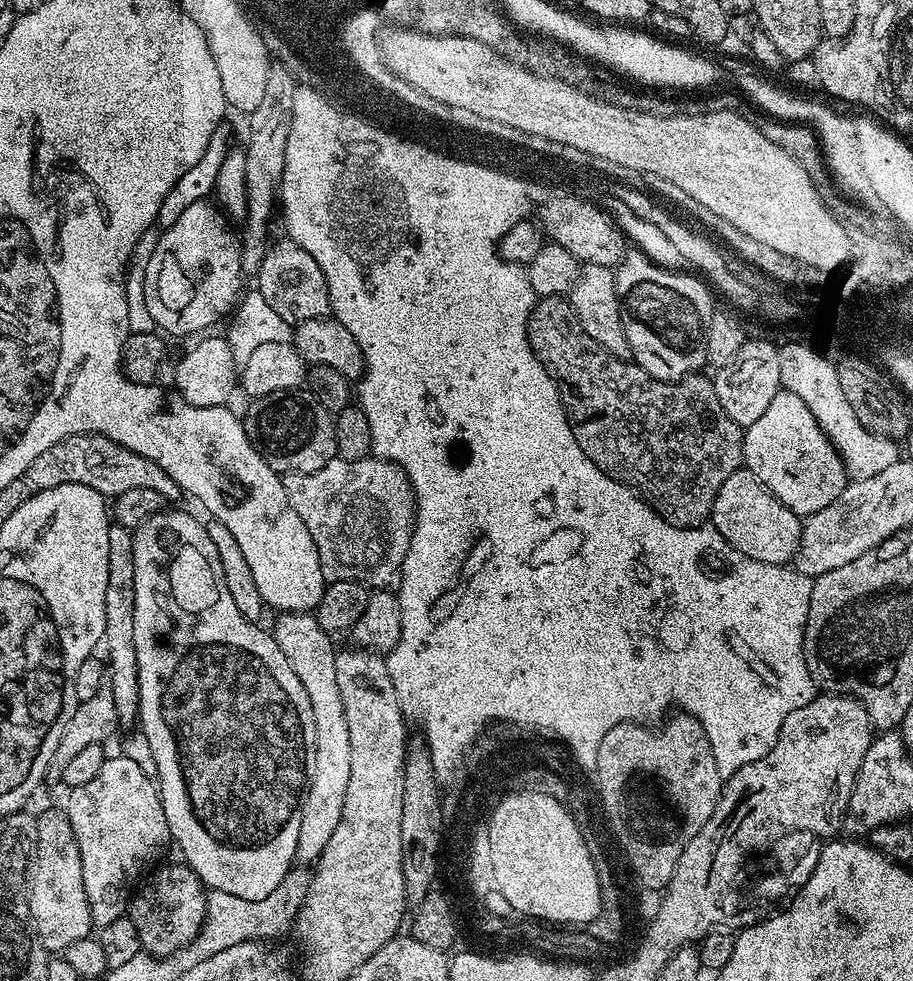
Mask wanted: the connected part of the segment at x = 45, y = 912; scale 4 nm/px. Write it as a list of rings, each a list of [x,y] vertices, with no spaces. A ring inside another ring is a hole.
[[[48,808],[36,816],[36,846],[30,865],[30,875],[26,880],[28,897],[28,919],[36,933],[40,945],[49,954],[63,953],[74,942],[86,938],[93,931],[92,910],[86,896],[86,886],[82,878],[82,858],[78,850],[78,842],[74,834],[74,826],[70,822],[67,811]]]

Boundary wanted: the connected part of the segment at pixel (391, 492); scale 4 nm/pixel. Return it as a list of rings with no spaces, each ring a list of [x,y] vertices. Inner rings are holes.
[[[333,458],[326,466],[322,466],[322,470],[314,470],[313,472],[294,472],[283,477],[284,489],[290,498],[290,506],[294,506],[294,510],[298,514],[298,518],[302,518],[302,522],[306,526],[306,530],[310,530],[310,538],[314,538],[314,546],[318,550],[318,558],[322,566],[322,574],[325,581],[328,582],[358,582],[367,586],[372,590],[380,590],[388,584],[404,567],[404,559],[406,558],[406,550],[410,546],[410,538],[412,537],[412,525],[414,523],[414,513],[416,510],[416,496],[412,492],[412,486],[408,483],[407,476],[396,467],[395,464],[389,464],[386,460],[379,458],[369,458],[367,460],[341,460]]]

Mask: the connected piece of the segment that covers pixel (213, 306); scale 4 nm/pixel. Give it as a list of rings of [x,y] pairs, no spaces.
[[[207,199],[196,200],[195,202],[193,202],[193,204],[188,204],[186,207],[184,207],[184,209],[182,210],[182,214],[178,218],[178,222],[174,222],[174,226],[170,226],[169,228],[163,229],[163,231],[161,231],[159,233],[159,240],[157,242],[157,246],[154,247],[154,252],[150,257],[149,265],[146,266],[146,276],[145,276],[146,308],[148,310],[150,310],[150,315],[153,318],[153,322],[155,324],[155,327],[157,329],[159,329],[159,331],[161,333],[167,334],[166,332],[169,332],[169,334],[172,336],[188,336],[191,334],[191,332],[200,332],[200,331],[201,331],[200,333],[203,333],[205,330],[208,330],[208,329],[203,330],[203,328],[208,328],[211,326],[211,324],[218,323],[219,320],[222,319],[224,315],[226,315],[225,317],[227,317],[229,315],[229,313],[231,313],[233,311],[233,309],[236,308],[238,301],[241,299],[242,289],[240,290],[240,287],[242,287],[244,284],[244,260],[242,257],[240,257],[240,240],[238,237],[235,236],[234,233],[232,233],[231,226],[227,224],[227,222],[229,223],[229,221],[226,219],[225,213],[223,211],[221,211],[221,209],[219,207],[217,207],[217,205],[215,203],[212,203],[213,205],[208,204],[208,203],[209,203],[209,201]]]

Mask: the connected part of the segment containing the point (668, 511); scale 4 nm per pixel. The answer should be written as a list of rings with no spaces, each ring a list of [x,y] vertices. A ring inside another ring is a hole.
[[[564,298],[537,299],[536,307],[532,309],[532,314],[528,317],[527,325],[529,333],[526,337],[526,343],[532,348],[533,357],[540,361],[540,366],[547,370],[549,377],[558,385],[558,398],[564,404],[566,422],[571,427],[577,427],[577,431],[574,433],[580,438],[582,443],[580,448],[585,454],[606,475],[612,476],[639,493],[664,520],[668,520],[679,528],[694,528],[703,525],[711,517],[714,498],[718,494],[722,482],[726,482],[726,478],[730,478],[730,474],[741,471],[744,463],[744,428],[732,421],[727,416],[726,411],[723,410],[722,403],[718,400],[718,394],[715,393],[713,381],[708,378],[703,380],[703,375],[700,374],[675,382],[659,380],[651,376],[646,370],[642,370],[640,365],[631,359],[618,359],[614,354],[608,353],[601,344],[594,342],[594,338],[590,338],[590,334],[586,334],[586,330],[582,330],[582,322],[578,322],[576,311],[572,309],[571,303]]]

